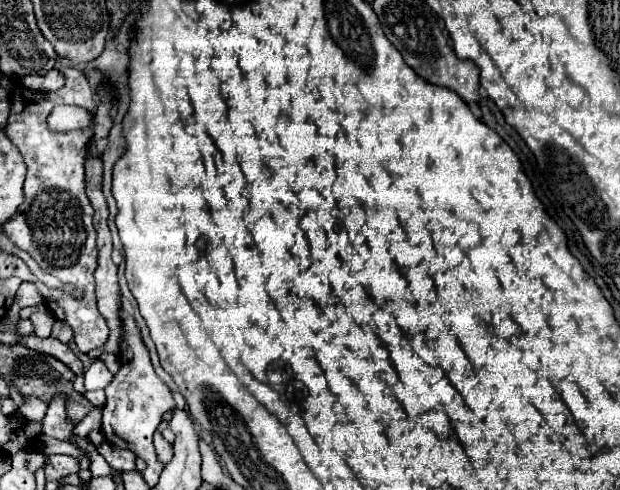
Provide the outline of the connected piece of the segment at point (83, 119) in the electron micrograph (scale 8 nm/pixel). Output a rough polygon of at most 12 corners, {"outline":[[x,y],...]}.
{"outline":[[59,105],[49,115],[55,131],[83,129],[91,115],[75,105]]}

